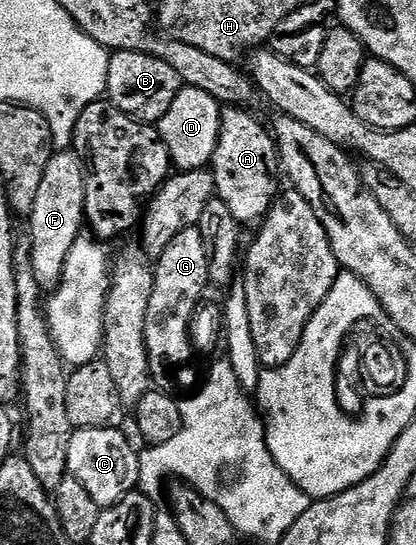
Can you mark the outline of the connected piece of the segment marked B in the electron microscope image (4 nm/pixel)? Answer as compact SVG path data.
M116 52L108 62L105 95L109 103L143 124L157 125L158 120L168 114L168 106L172 106L176 94L183 87L180 74L176 74L168 62L160 62L160 58L155 56L143 52Z

